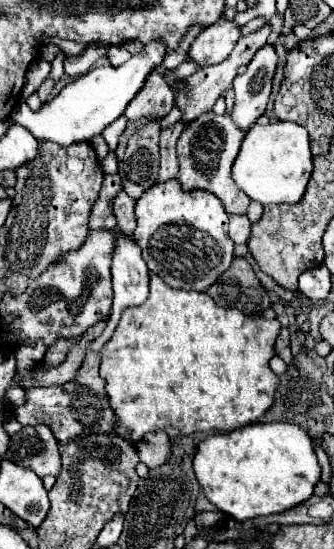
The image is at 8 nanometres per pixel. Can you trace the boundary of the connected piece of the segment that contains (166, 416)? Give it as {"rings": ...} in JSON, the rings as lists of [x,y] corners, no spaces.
{"rings":[[[152,274],[150,276],[150,294],[148,294],[146,302],[140,304],[138,308],[136,306],[124,308],[122,318],[120,318],[120,322],[118,322],[112,338],[104,344],[104,348],[100,352],[102,354],[100,376],[106,382],[106,394],[108,394],[108,400],[110,400],[110,408],[114,410],[114,416],[116,416],[114,434],[120,436],[120,438],[124,438],[132,446],[136,446],[152,430],[164,430],[164,432],[168,432],[168,436],[176,438],[176,436],[190,436],[194,432],[210,432],[210,430],[232,432],[236,428],[252,424],[254,420],[258,420],[272,406],[272,400],[274,400],[274,390],[278,386],[278,376],[270,370],[268,360],[276,354],[274,352],[274,342],[278,338],[280,328],[282,328],[282,324],[278,320],[250,318],[250,316],[244,316],[242,312],[220,308],[220,306],[214,304],[214,300],[208,294],[194,292],[194,290],[190,290],[190,292],[186,292],[186,290],[174,290],[168,284],[164,284],[164,280],[160,280],[156,274]]]}

